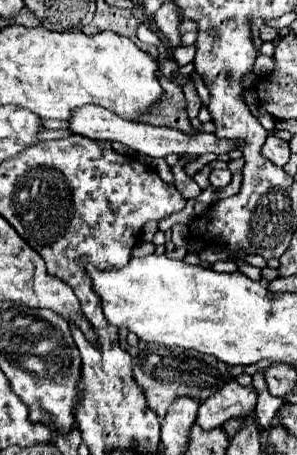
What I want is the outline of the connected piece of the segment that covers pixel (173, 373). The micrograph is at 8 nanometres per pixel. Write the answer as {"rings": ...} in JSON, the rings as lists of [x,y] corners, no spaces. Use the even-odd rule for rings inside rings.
{"rings":[[[140,340],[136,346],[128,346],[128,352],[132,356],[134,378],[144,388],[146,400],[160,420],[176,396],[196,396],[202,402],[212,396],[212,392],[218,392],[224,382],[232,380],[228,366],[220,364],[220,360],[212,360],[212,356],[200,356],[200,352],[184,352],[180,348],[148,344],[144,340]]]}

